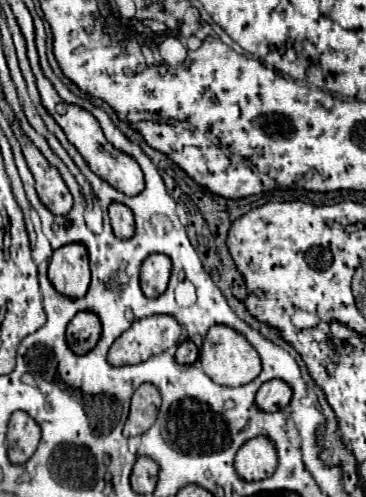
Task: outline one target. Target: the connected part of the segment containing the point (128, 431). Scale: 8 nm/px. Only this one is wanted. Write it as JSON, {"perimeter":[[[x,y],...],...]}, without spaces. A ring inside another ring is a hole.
{"perimeter":[[[152,383],[140,385],[132,395],[130,415],[124,425],[124,435],[134,437],[148,431],[156,421],[158,409],[160,409],[160,393],[156,391],[156,387]]]}

